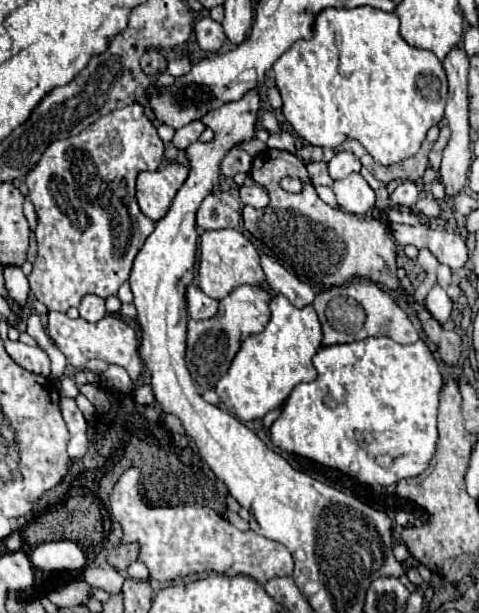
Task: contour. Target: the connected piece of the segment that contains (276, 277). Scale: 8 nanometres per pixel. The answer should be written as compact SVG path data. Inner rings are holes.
M260 254L260 262L266 274L266 282L274 292L284 294L298 308L312 304L314 291L308 284L302 284L292 270L286 270L284 264L280 264L276 258L266 254Z

